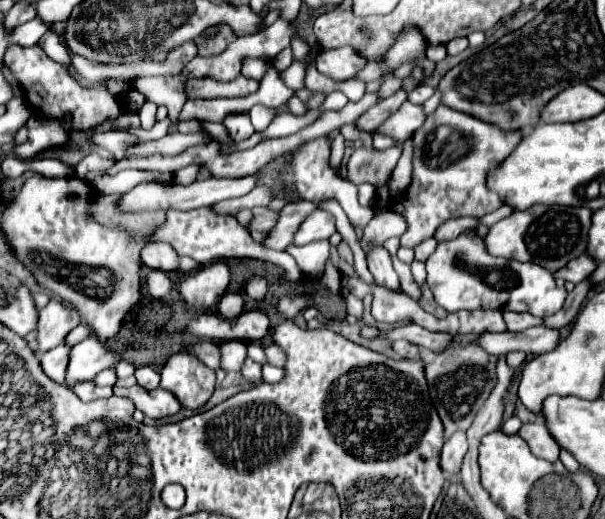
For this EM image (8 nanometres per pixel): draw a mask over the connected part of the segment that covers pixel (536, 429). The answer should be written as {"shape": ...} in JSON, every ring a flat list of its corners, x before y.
{"shape":[[532,422,532,424,524,424,518,432,518,436,530,446,532,454,542,458,542,460,548,460,548,462,556,462,558,460,558,454,560,454,560,448,558,444,552,440,550,432,546,430,546,426,542,422]]}

